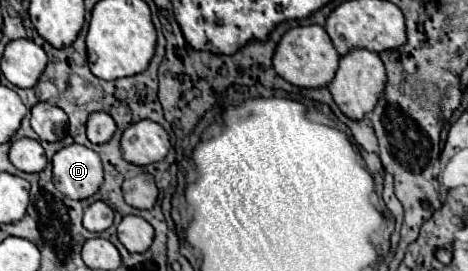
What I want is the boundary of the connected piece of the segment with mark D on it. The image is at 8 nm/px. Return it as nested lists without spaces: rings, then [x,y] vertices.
[[[69,145],[53,157],[53,183],[69,199],[87,199],[103,185],[101,157],[85,145]]]

